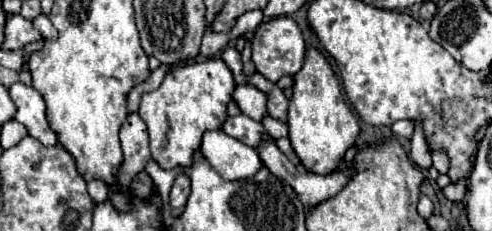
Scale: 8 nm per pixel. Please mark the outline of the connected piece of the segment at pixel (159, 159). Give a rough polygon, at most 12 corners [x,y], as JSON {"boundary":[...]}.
{"boundary":[[221,58],[171,68],[143,94],[153,160],[189,168],[227,120]]}

